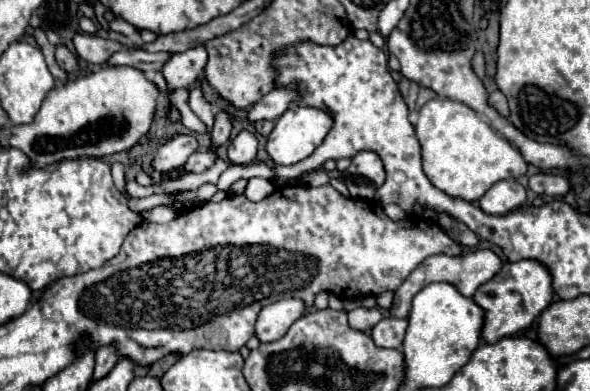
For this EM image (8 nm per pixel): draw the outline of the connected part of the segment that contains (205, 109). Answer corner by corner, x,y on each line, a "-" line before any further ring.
195,82
189,90
189,106
207,124
207,134
210,135
213,127
213,112
211,112
211,104
203,98
203,90
199,82

